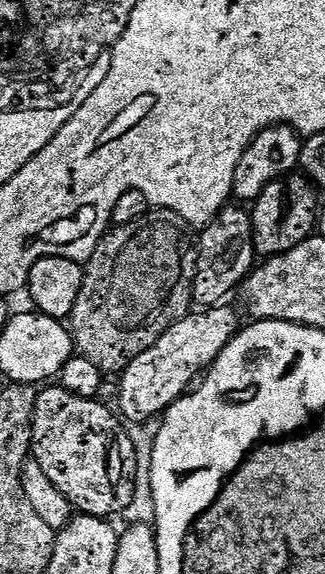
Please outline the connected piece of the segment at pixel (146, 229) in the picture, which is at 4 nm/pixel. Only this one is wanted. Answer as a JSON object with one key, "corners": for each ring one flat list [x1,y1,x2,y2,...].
{"corners":[[144,218,136,224,121,224,112,227,99,241,95,252,86,261,83,285,77,294,77,302,69,317,69,333,78,355,84,356,104,374,122,373,127,365,136,360,145,350,149,350,178,320,192,311,191,281,189,269,193,260,187,257,193,244,187,241,174,219,151,220]]}

